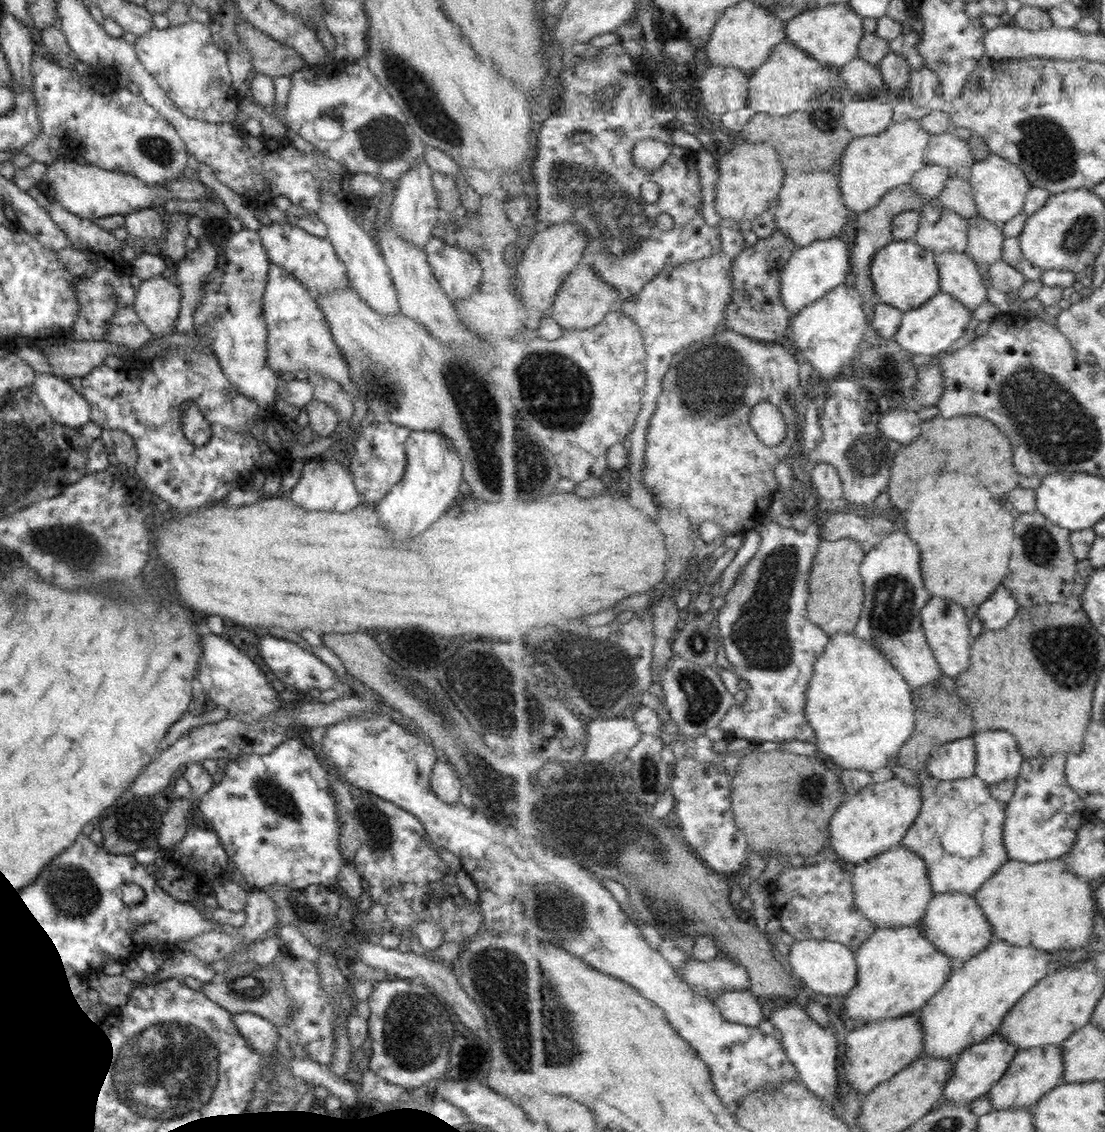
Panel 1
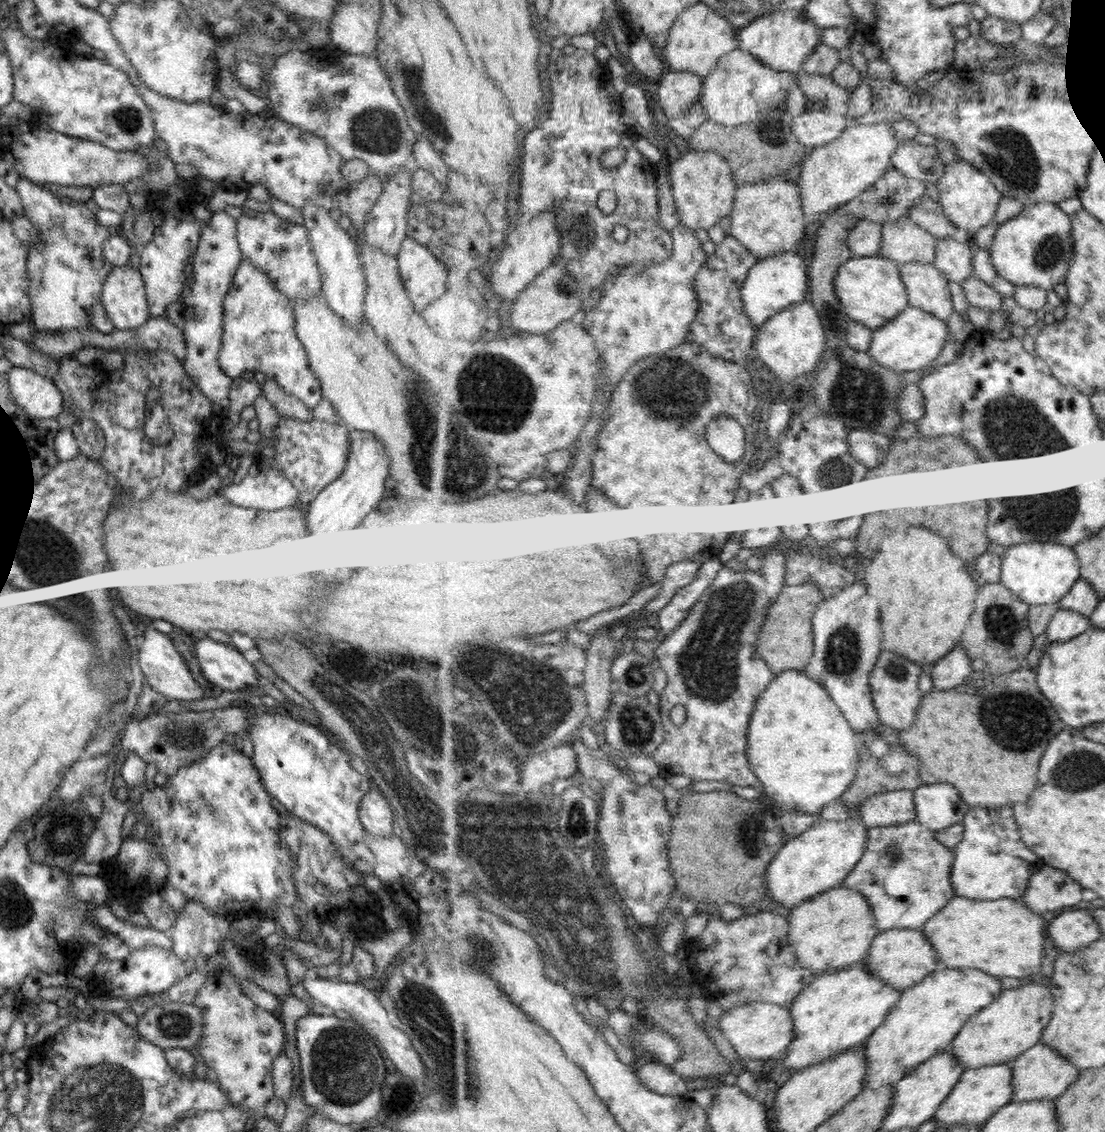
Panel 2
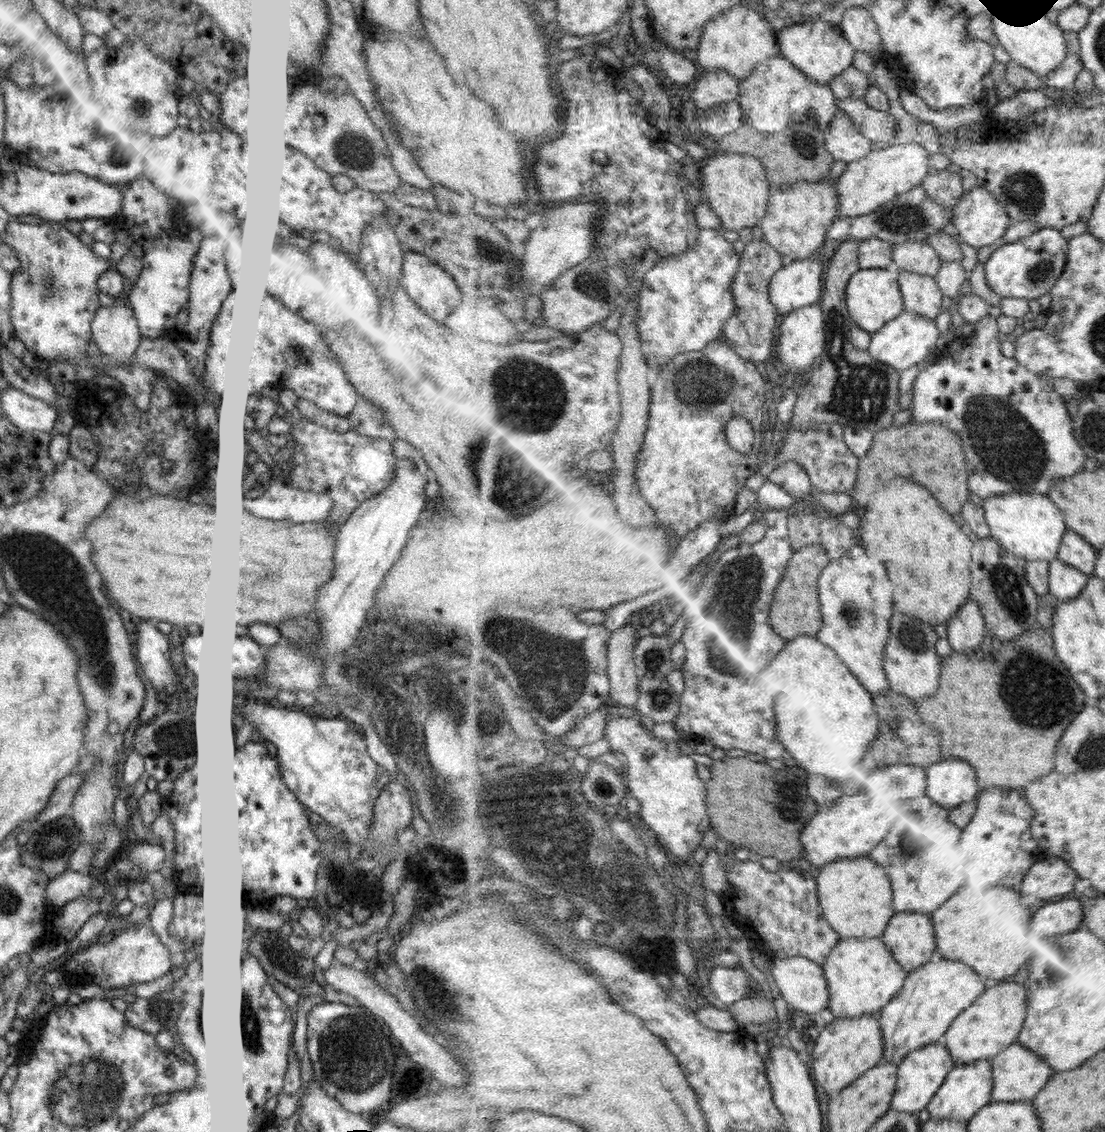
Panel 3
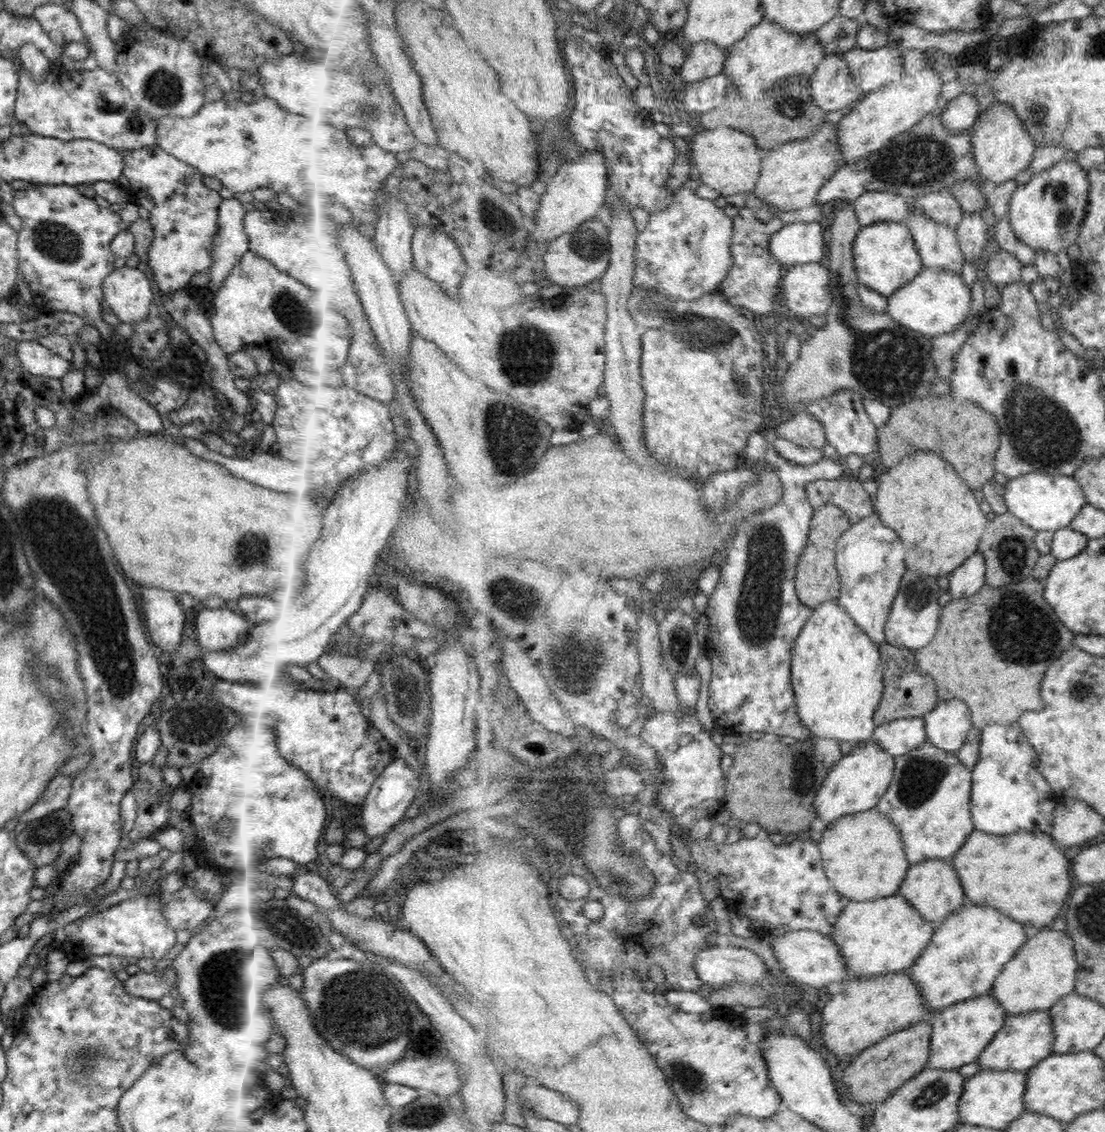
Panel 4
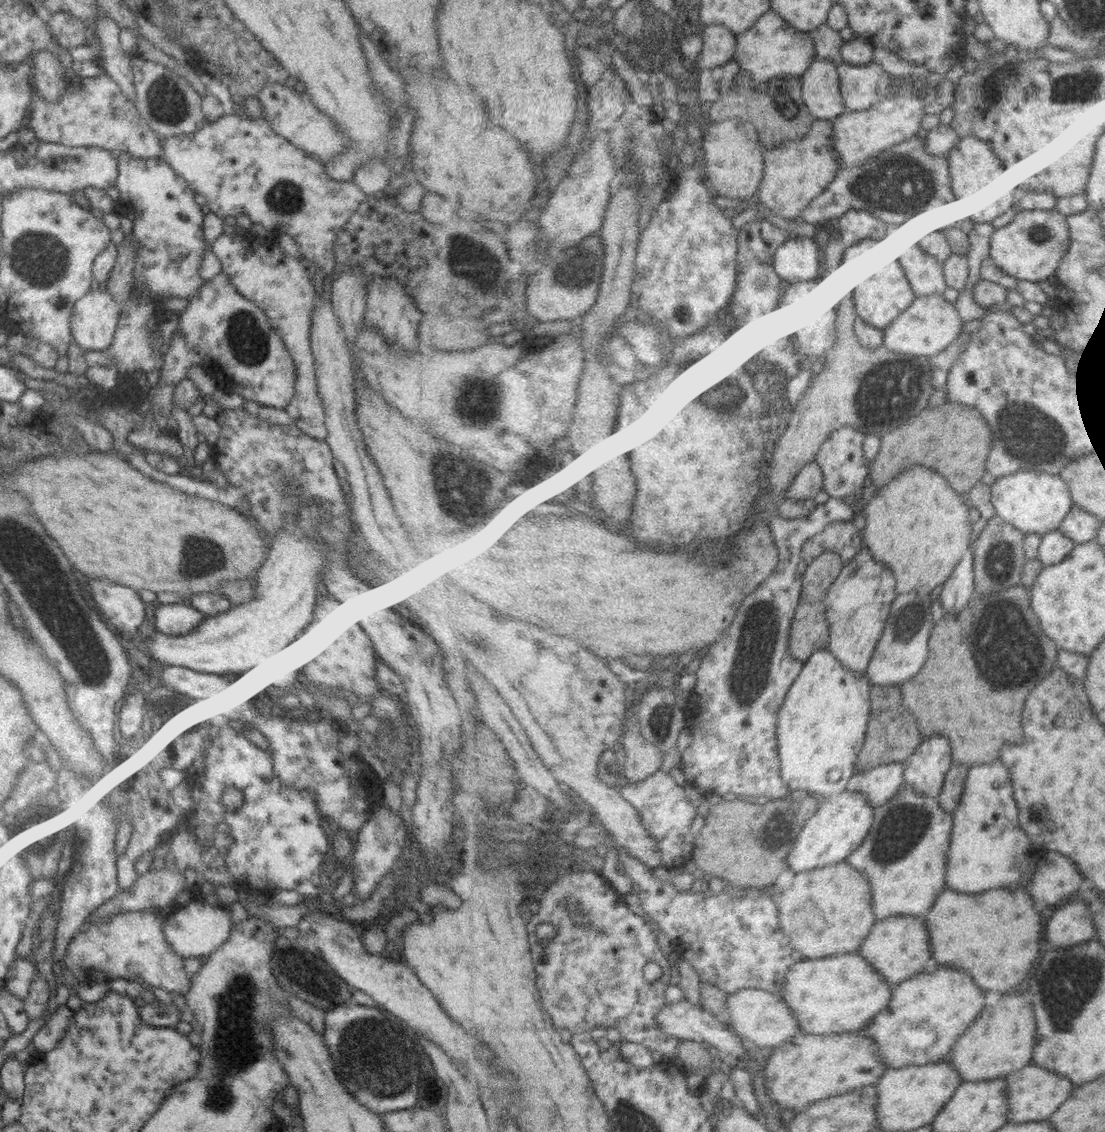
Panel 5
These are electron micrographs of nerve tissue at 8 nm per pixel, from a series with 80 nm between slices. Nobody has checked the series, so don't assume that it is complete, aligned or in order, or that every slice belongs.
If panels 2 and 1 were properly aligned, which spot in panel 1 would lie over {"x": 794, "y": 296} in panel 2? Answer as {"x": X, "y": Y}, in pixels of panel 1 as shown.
{"x": 838, "y": 280}

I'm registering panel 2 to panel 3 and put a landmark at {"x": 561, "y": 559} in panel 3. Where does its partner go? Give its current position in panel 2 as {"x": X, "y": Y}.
{"x": 524, "y": 582}

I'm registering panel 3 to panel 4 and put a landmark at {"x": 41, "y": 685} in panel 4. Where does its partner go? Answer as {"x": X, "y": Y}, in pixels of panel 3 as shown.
{"x": 31, "y": 696}

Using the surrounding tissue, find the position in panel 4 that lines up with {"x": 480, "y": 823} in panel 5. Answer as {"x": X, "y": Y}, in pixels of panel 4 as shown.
{"x": 494, "y": 777}

